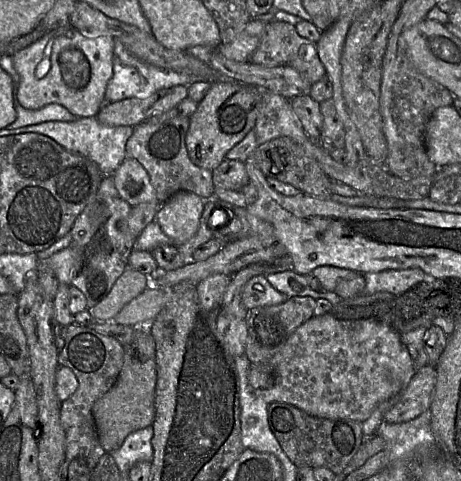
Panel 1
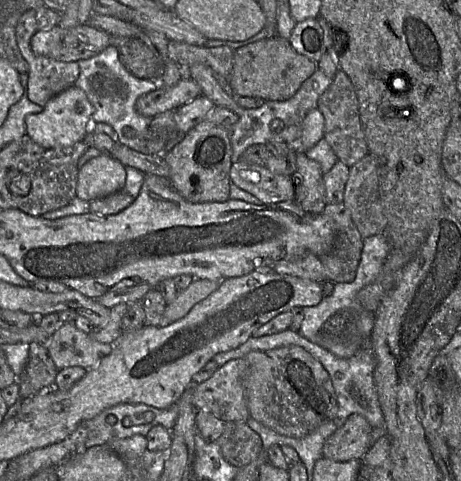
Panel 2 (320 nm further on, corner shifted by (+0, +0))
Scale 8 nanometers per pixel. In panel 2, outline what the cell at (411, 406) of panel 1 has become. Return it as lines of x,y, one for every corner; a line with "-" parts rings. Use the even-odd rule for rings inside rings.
350,415
325,441
323,458
336,462
361,460
372,446
371,433
372,427
362,415

